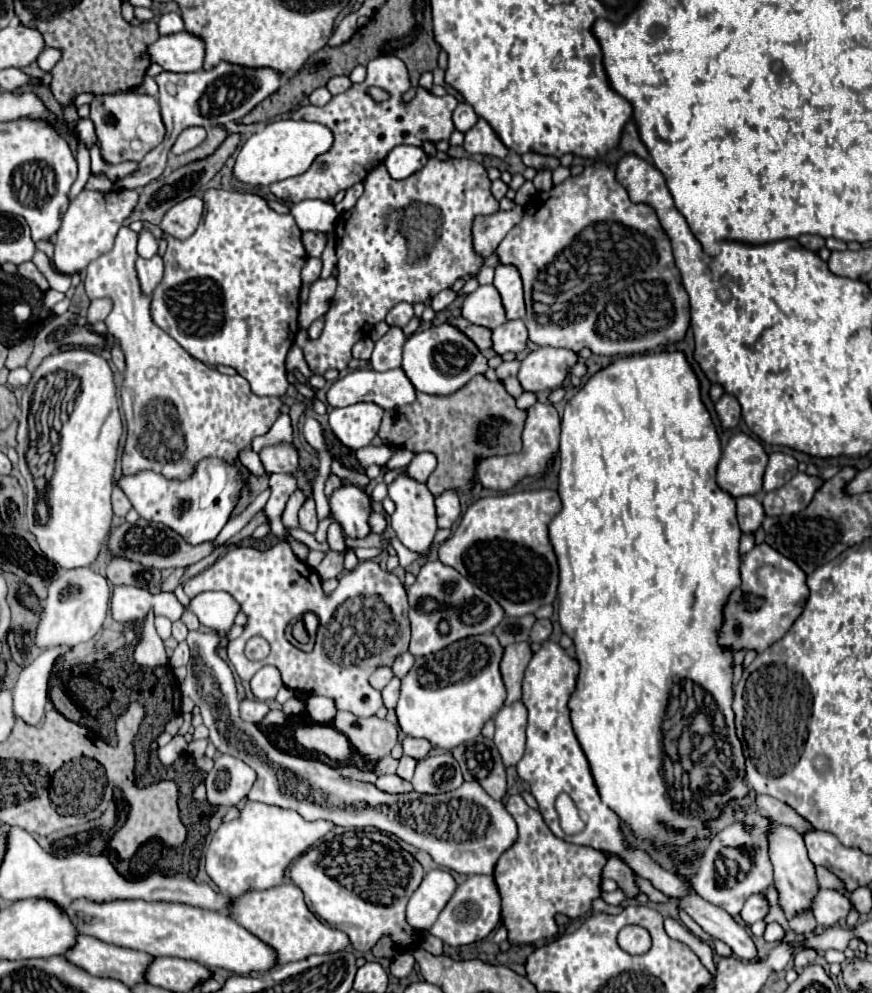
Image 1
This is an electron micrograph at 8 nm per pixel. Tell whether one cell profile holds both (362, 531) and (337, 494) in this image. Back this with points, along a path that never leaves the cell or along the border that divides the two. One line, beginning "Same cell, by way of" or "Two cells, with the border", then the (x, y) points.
Same cell, by way of (362, 526)

